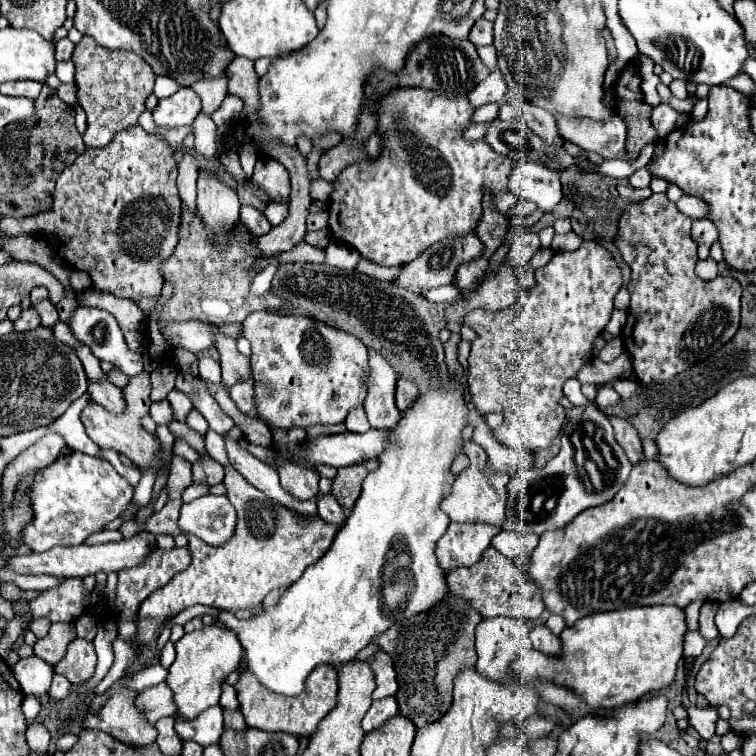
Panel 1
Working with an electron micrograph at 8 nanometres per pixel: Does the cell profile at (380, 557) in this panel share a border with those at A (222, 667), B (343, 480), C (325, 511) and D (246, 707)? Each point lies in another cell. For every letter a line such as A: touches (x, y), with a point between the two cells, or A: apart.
A: touches (236, 635)
B: touches (361, 485)
C: touches (345, 520)
D: touches (285, 695)

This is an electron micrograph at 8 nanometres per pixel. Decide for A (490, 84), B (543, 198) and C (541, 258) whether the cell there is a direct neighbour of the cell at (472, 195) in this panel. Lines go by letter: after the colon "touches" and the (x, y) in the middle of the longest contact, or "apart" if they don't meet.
A: touches (470, 103)
B: touches (509, 174)
C: apart

